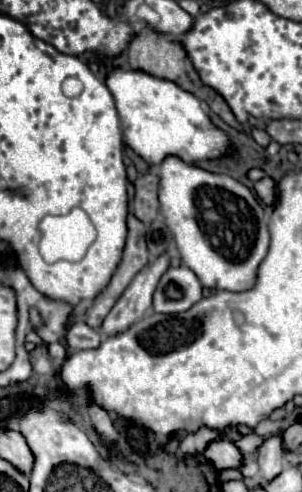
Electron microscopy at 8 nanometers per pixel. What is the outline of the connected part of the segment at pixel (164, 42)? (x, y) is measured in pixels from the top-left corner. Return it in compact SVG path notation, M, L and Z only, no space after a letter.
M144 29L144 31L140 31L140 33L132 39L132 43L130 43L130 47L128 47L128 63L130 63L130 67L136 69L136 71L144 71L144 73L154 75L154 77L158 77L158 79L168 79L168 81L176 83L178 87L182 87L184 91L190 91L190 93L196 95L198 99L206 101L208 107L210 107L220 119L224 119L224 121L226 121L228 125L232 125L232 127L238 127L238 121L236 121L234 113L230 111L230 107L226 109L226 101L224 101L214 89L210 89L208 85L204 85L204 83L200 81L200 77L198 77L198 73L194 71L188 55L186 55L186 51L184 51L184 47L182 47L178 41L168 39L166 35L156 35L156 33L150 31L150 29Z

